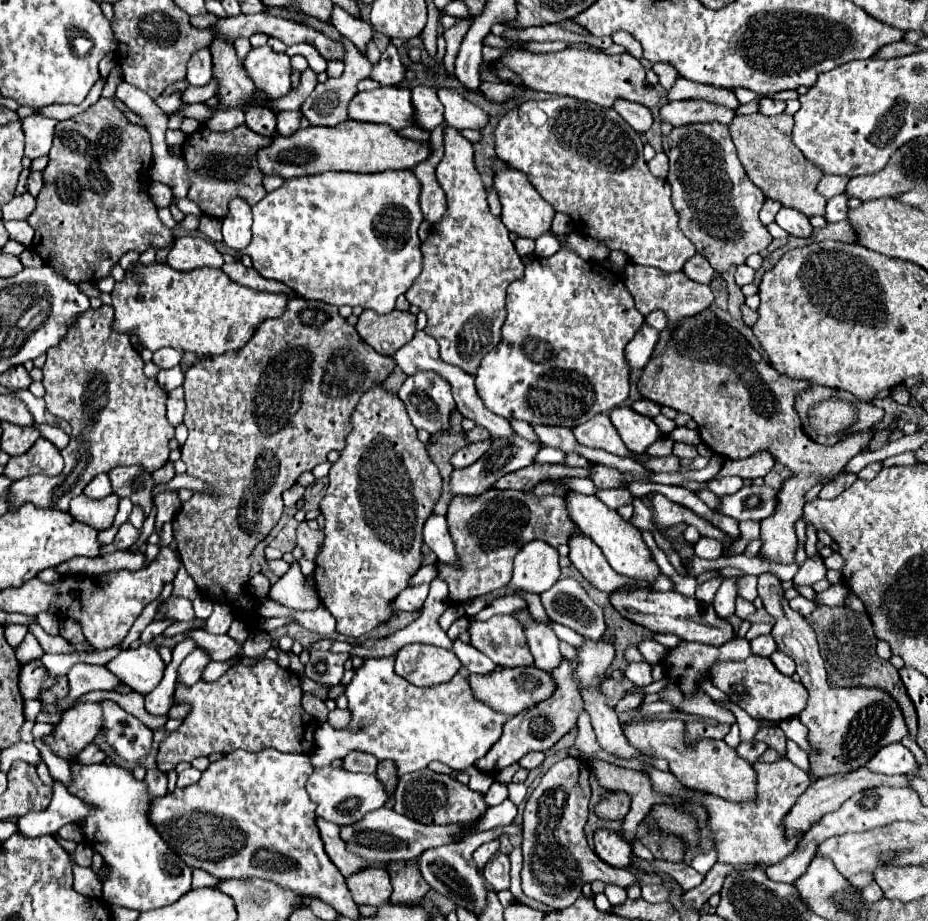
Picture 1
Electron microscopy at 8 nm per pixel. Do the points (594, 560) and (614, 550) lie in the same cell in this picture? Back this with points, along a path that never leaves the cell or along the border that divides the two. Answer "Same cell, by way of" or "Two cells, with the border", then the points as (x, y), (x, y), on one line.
Two cells, with the border (580, 533), (590, 536), (590, 539), (601, 548), (601, 552), (609, 561), (609, 566), (618, 575), (653, 581), (662, 574)

